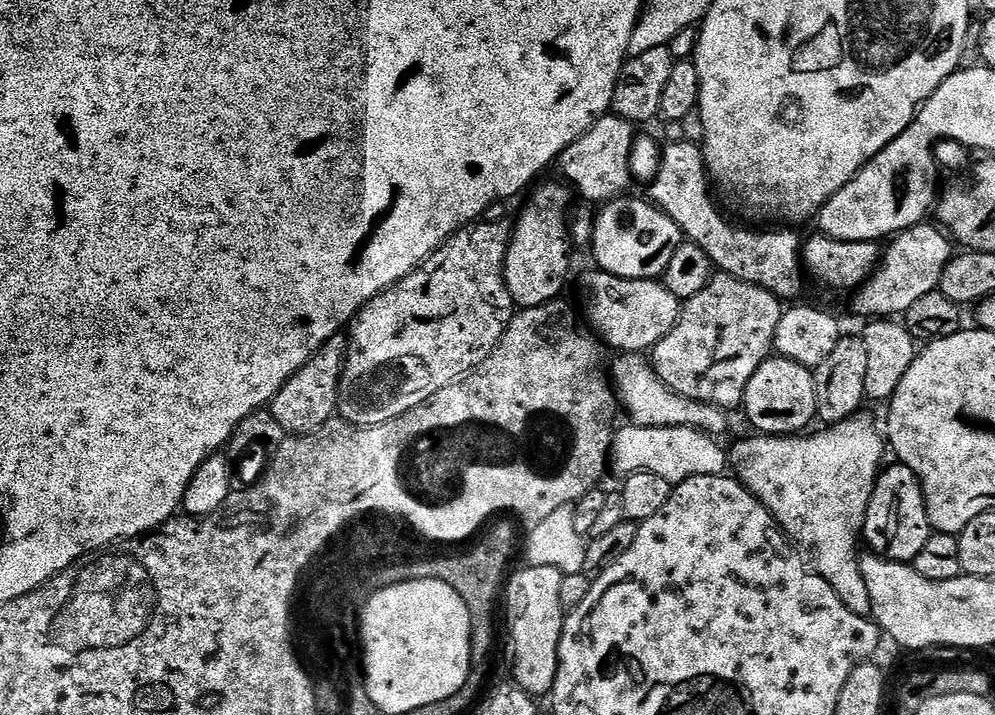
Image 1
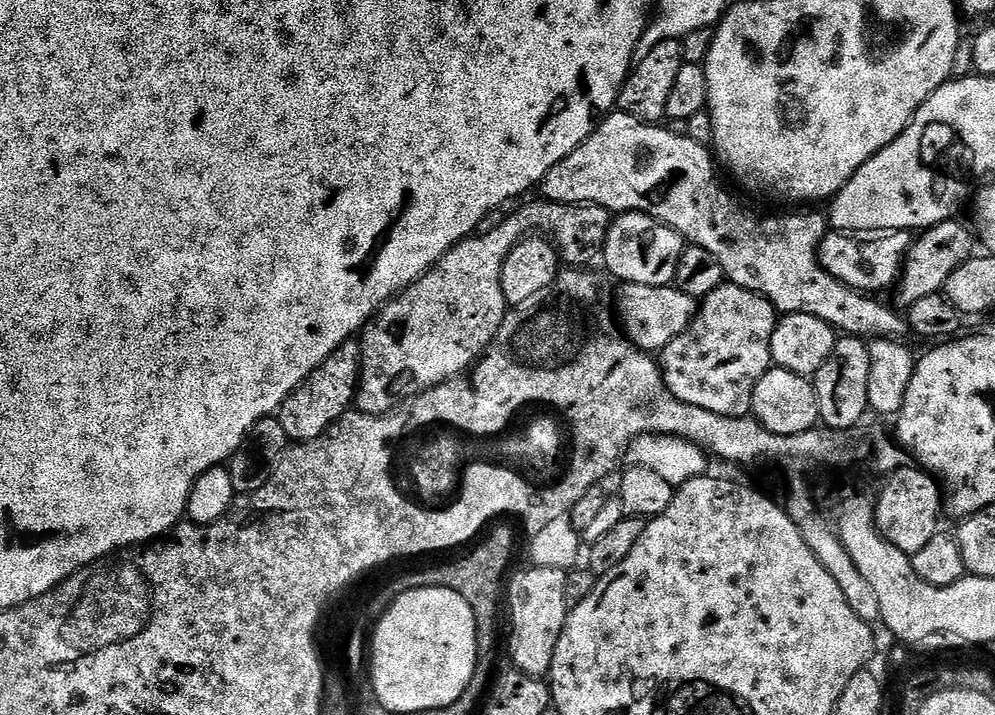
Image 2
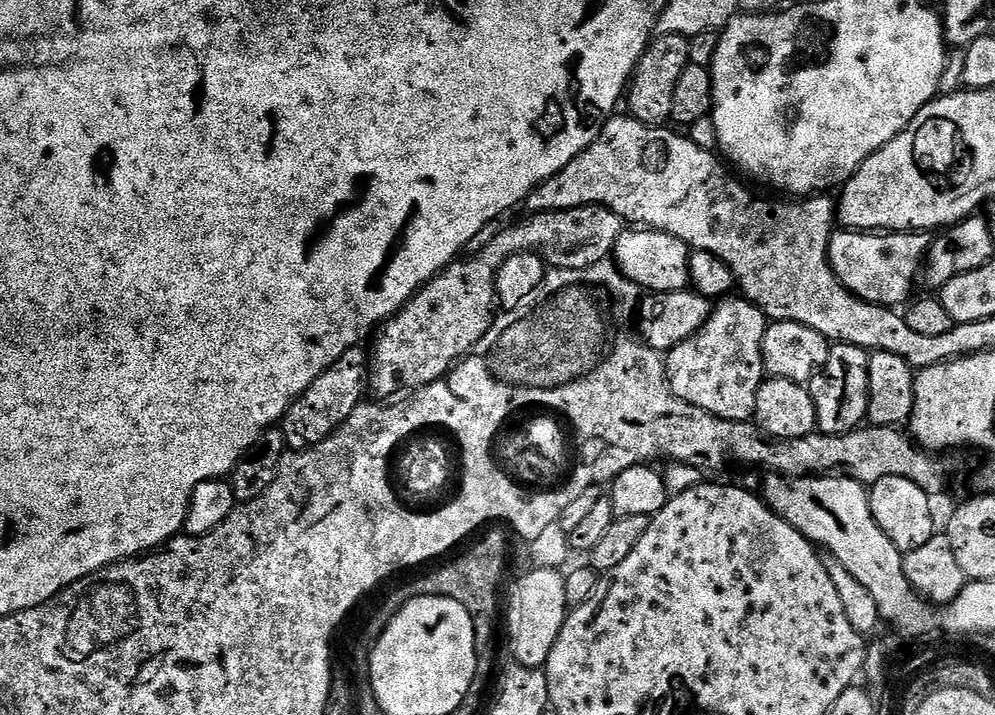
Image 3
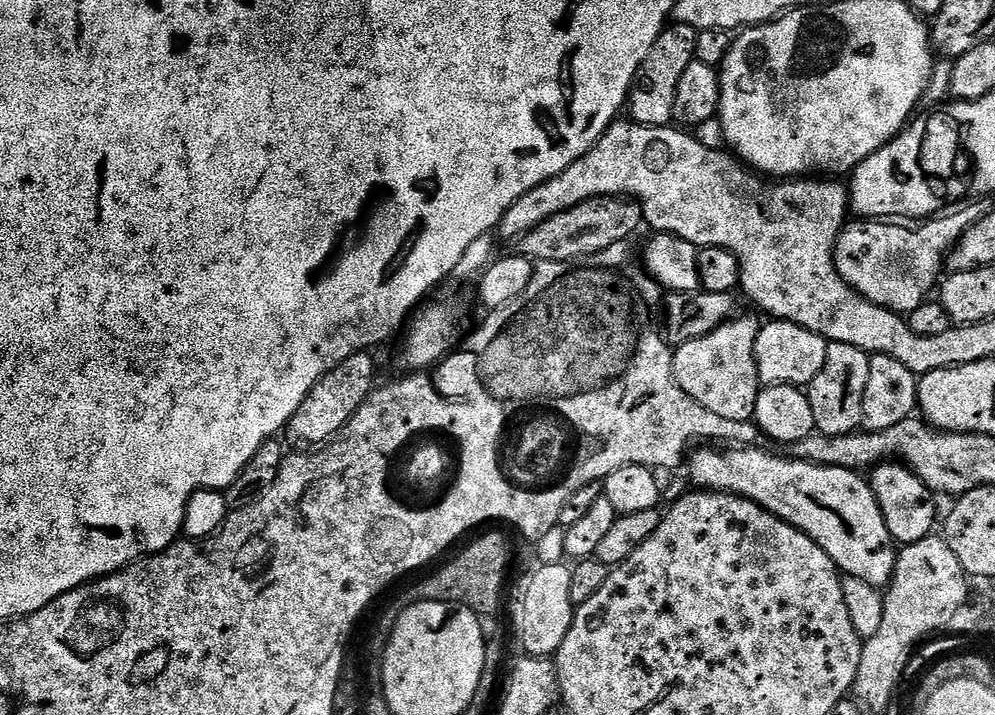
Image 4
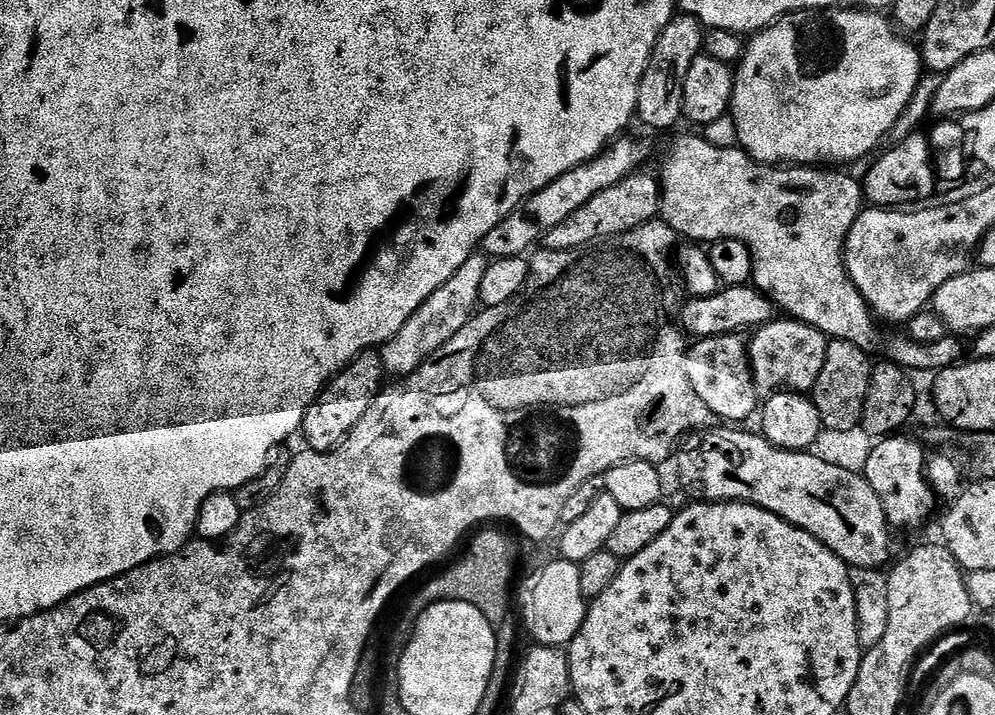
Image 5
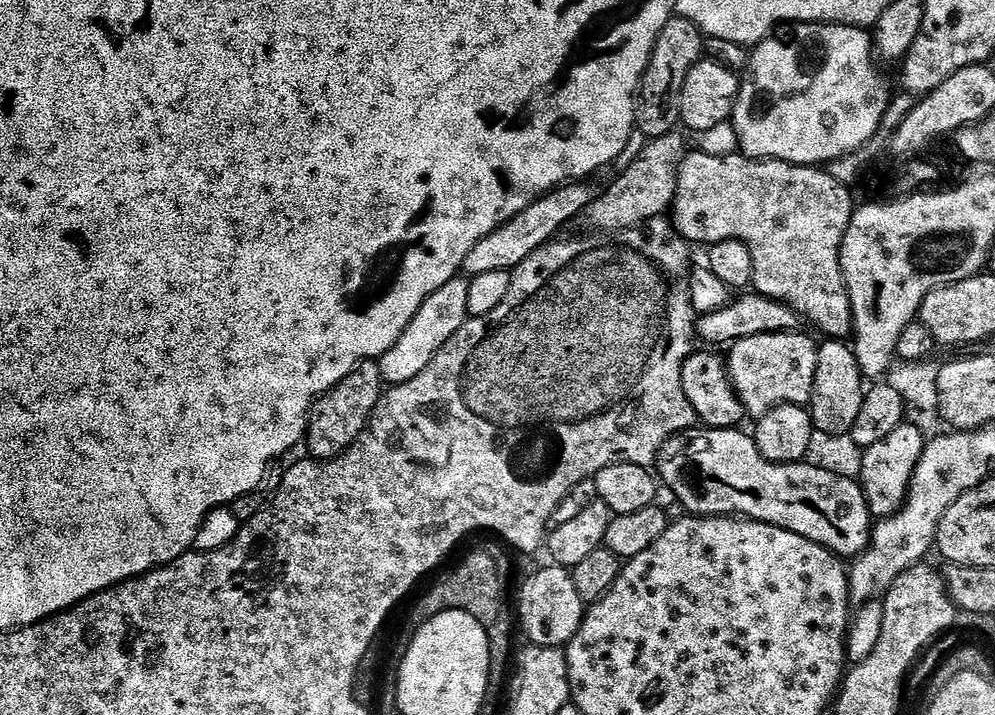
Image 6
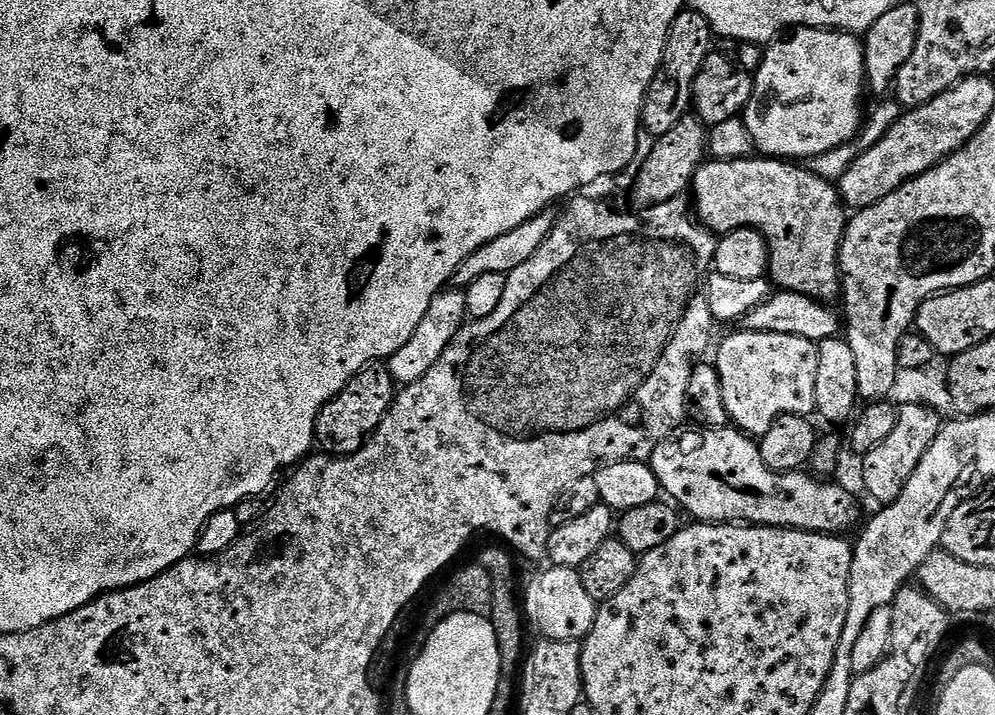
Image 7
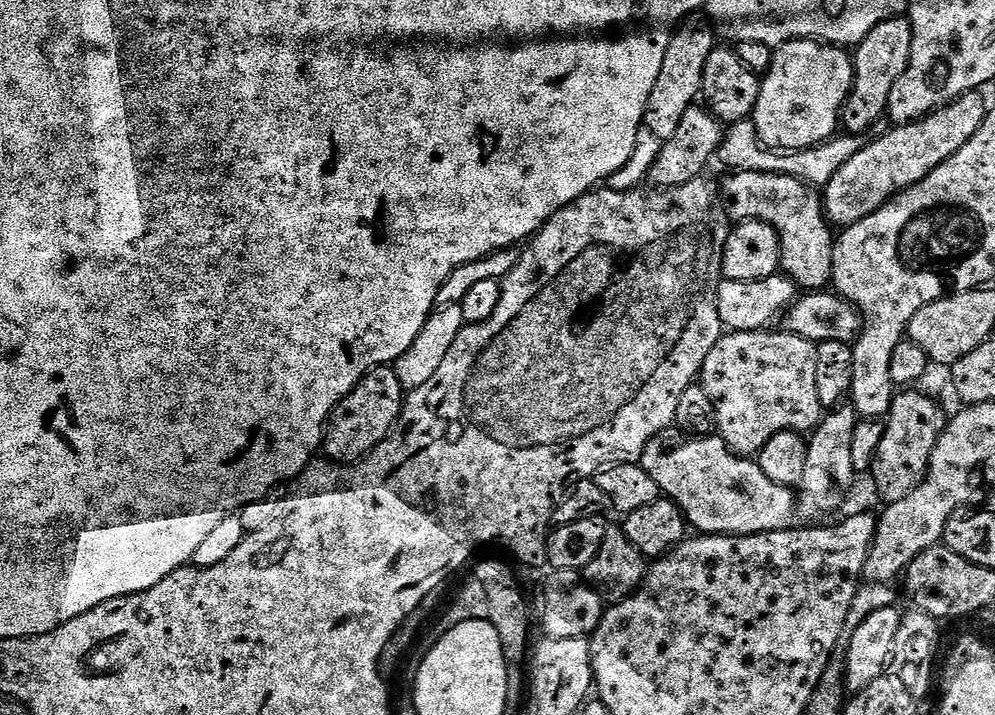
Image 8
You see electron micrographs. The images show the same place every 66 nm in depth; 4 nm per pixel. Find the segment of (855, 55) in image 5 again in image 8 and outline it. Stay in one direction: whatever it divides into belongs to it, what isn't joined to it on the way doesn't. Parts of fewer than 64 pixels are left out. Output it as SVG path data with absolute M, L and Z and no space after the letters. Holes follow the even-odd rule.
M790 40L773 51L772 65L763 73L758 102L750 117L764 147L797 152L818 146L837 135L842 124L844 104L852 93L853 57L844 52L847 51L843 47L818 40Z

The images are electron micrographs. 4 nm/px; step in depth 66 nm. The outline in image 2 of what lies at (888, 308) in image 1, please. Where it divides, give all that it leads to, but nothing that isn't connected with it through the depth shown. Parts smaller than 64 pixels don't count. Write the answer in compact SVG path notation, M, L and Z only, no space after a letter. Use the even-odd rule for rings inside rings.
M960 218L942 221L933 228L923 229L913 239L908 255L904 258L899 281L894 288L897 300L895 303L901 309L907 310L914 302L919 302L921 298L927 298L935 292L943 293L944 283L950 278L950 274L954 274L958 266L972 259L978 248L976 233L965 221L965 225L962 221L963 219Z

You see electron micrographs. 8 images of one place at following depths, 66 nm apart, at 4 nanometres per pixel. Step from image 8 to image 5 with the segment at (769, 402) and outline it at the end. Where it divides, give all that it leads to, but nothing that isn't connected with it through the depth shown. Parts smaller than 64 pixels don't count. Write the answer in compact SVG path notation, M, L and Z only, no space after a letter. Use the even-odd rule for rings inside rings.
M791 318L775 319L771 324L755 329L753 336L756 337L748 344L748 359L752 367L752 381L761 393L771 394L781 390L811 393L826 362L828 337L817 328Z

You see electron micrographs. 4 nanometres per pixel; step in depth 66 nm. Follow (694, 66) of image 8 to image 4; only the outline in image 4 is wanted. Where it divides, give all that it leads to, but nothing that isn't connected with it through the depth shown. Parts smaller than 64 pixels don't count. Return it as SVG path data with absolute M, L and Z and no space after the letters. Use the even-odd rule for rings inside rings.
M672 22L665 27L658 42L650 46L650 54L646 54L642 66L638 66L636 76L632 79L632 90L626 101L627 111L632 111L630 116L635 123L651 128L666 128L673 123L678 81L682 79L686 66L690 66L690 62L696 59L696 34L697 29L690 25Z

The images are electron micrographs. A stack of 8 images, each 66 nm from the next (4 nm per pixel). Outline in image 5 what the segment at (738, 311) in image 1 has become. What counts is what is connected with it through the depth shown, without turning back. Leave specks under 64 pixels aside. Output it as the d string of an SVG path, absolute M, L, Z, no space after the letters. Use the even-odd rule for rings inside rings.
M740 334L705 336L684 354L684 373L698 398L706 402L713 417L719 420L748 420L757 415L758 389L752 381L752 367L748 359L748 344Z

